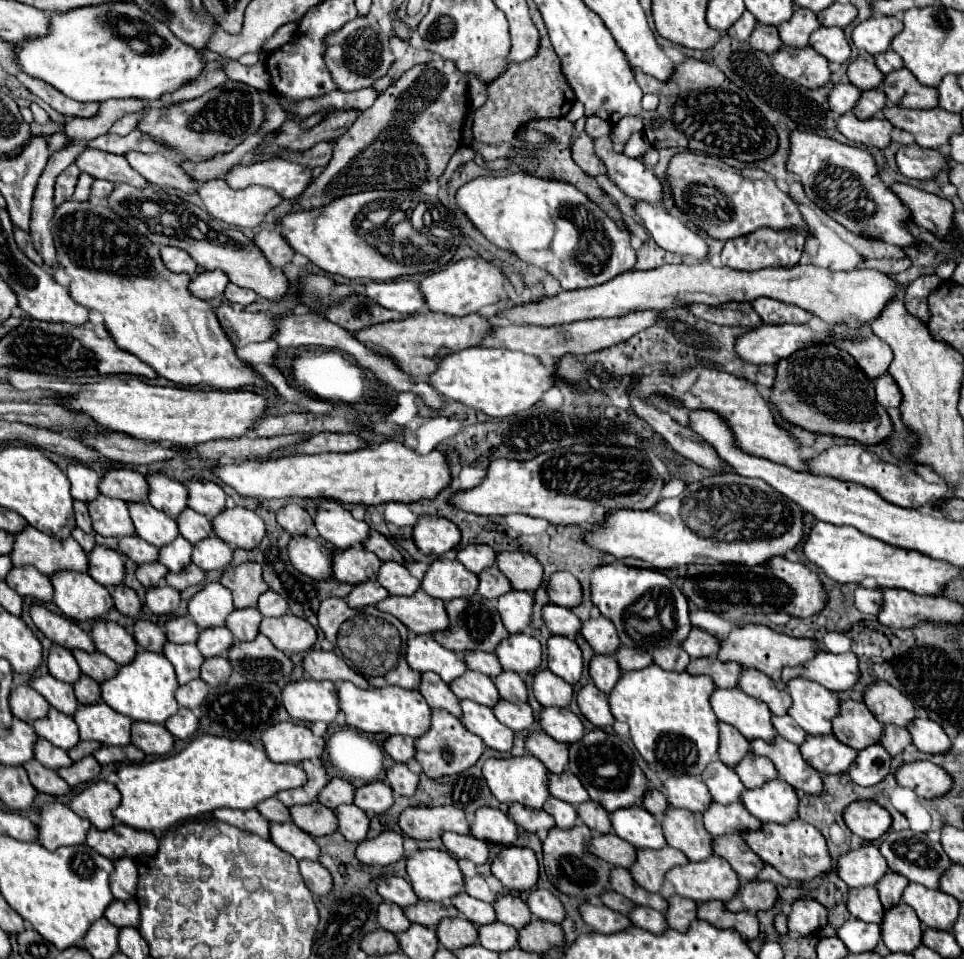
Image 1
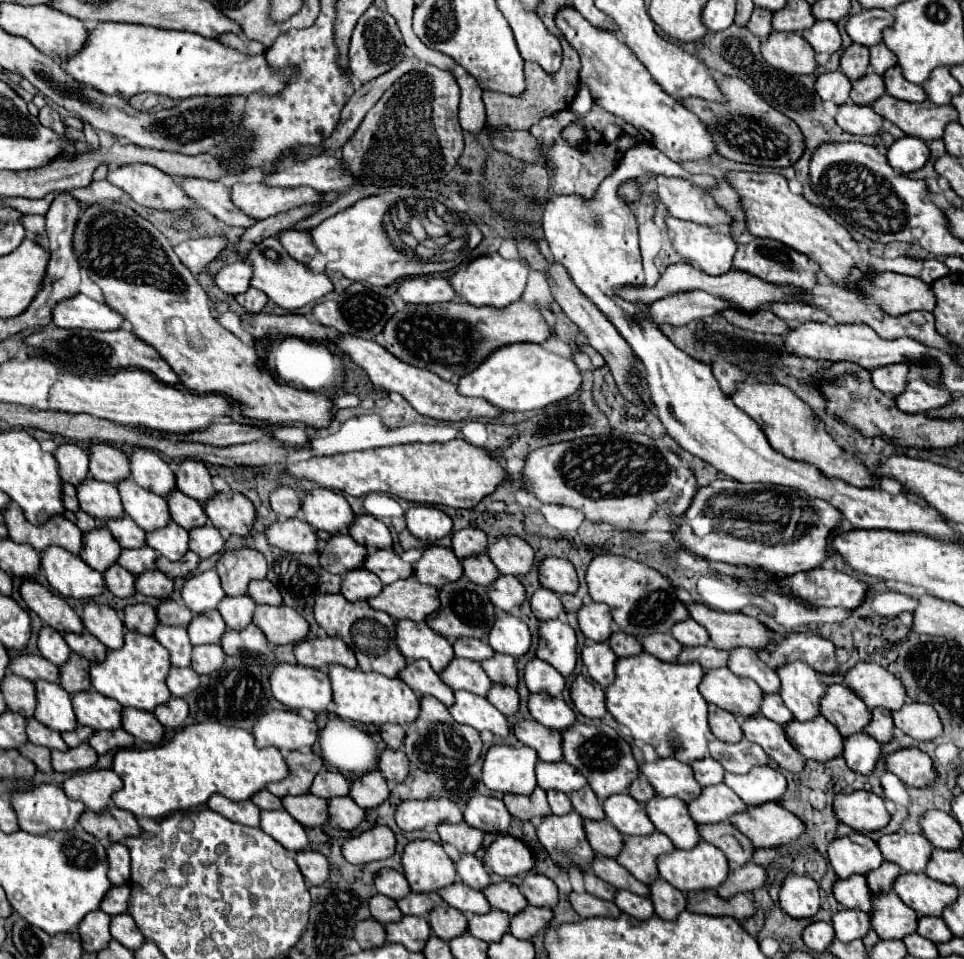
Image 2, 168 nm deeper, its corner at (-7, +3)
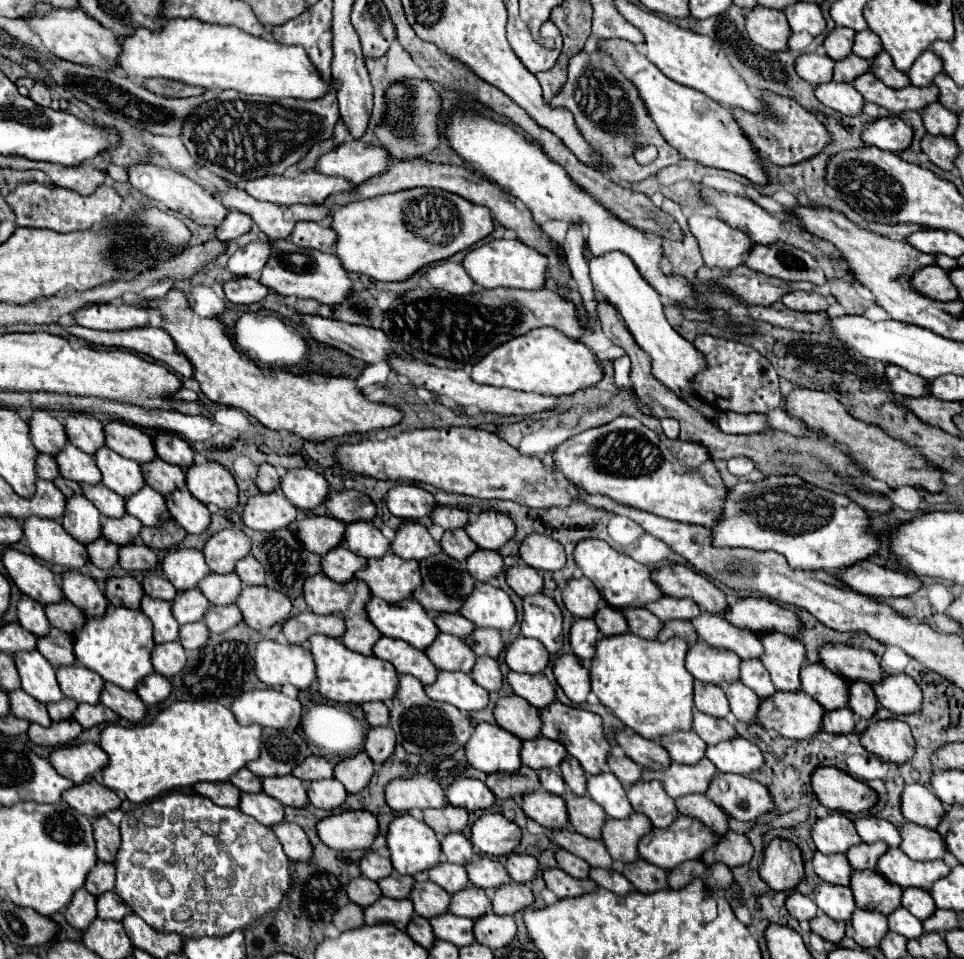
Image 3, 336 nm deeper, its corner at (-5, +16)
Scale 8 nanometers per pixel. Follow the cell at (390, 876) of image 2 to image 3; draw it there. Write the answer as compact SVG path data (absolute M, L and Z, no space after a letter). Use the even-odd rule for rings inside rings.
M365 852L365 856L359 860L359 870L363 876L371 878L371 880L381 880L393 874L393 866L389 858L379 856L377 852Z

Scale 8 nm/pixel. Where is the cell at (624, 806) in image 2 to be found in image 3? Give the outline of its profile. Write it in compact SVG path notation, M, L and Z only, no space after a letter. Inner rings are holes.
M609 770L587 776L587 794L605 810L609 818L627 818L633 812L623 784Z

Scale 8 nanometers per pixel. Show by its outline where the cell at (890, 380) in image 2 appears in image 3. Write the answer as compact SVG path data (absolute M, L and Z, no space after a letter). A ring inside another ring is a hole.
M887 366L885 374L887 374L887 380L891 384L891 390L895 390L897 394L907 396L907 398L927 396L929 382L923 380L921 376L915 376L915 374L911 374L899 366Z

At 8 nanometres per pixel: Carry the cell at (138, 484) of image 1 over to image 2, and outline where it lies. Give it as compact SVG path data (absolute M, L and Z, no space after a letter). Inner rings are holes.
M99 443L89 451L89 471L91 477L105 483L119 483L131 477L129 457L113 445Z

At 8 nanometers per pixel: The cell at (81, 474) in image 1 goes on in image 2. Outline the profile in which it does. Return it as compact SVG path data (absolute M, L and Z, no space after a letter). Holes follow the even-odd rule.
M65 443L57 449L55 459L59 463L61 477L67 483L77 487L87 479L87 475L89 475L89 455L81 447L77 447L73 443Z

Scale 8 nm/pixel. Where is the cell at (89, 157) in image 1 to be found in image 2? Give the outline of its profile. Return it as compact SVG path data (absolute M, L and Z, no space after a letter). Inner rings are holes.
M123 165L107 173L107 181L123 189L143 207L191 211L195 205L173 177L161 173L151 165Z

